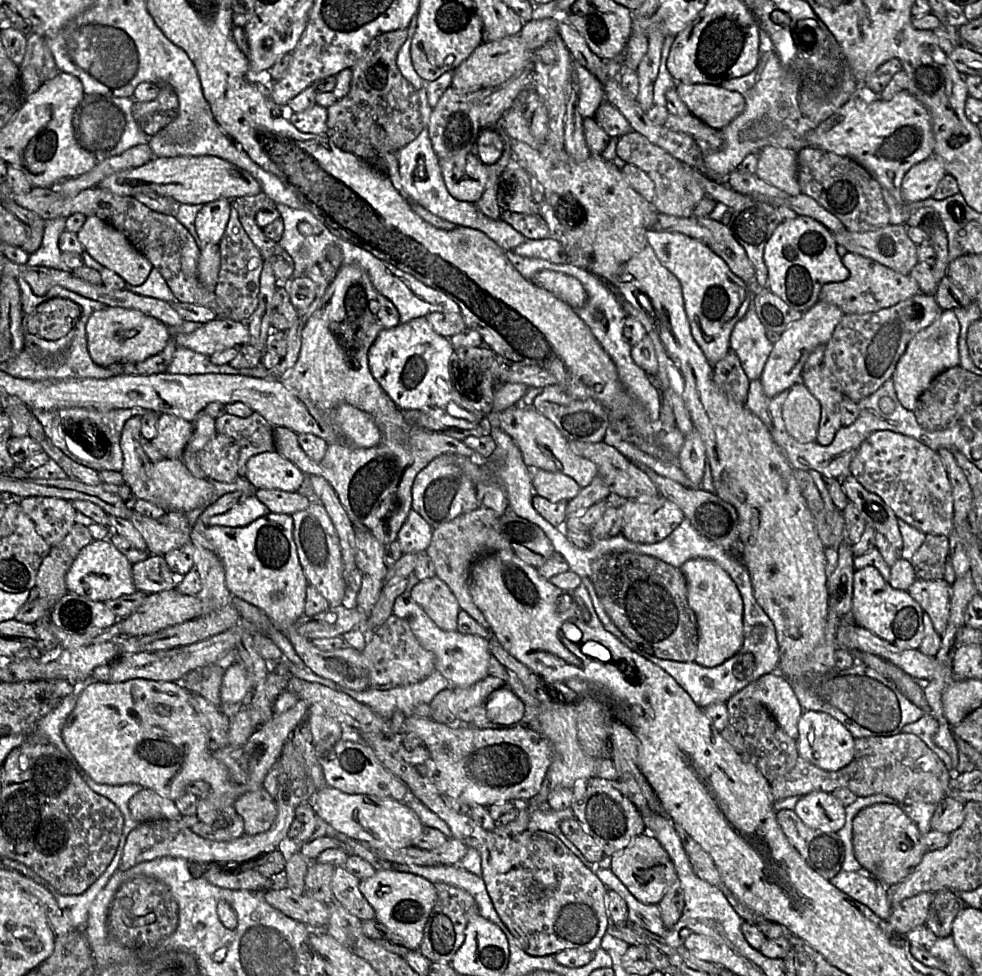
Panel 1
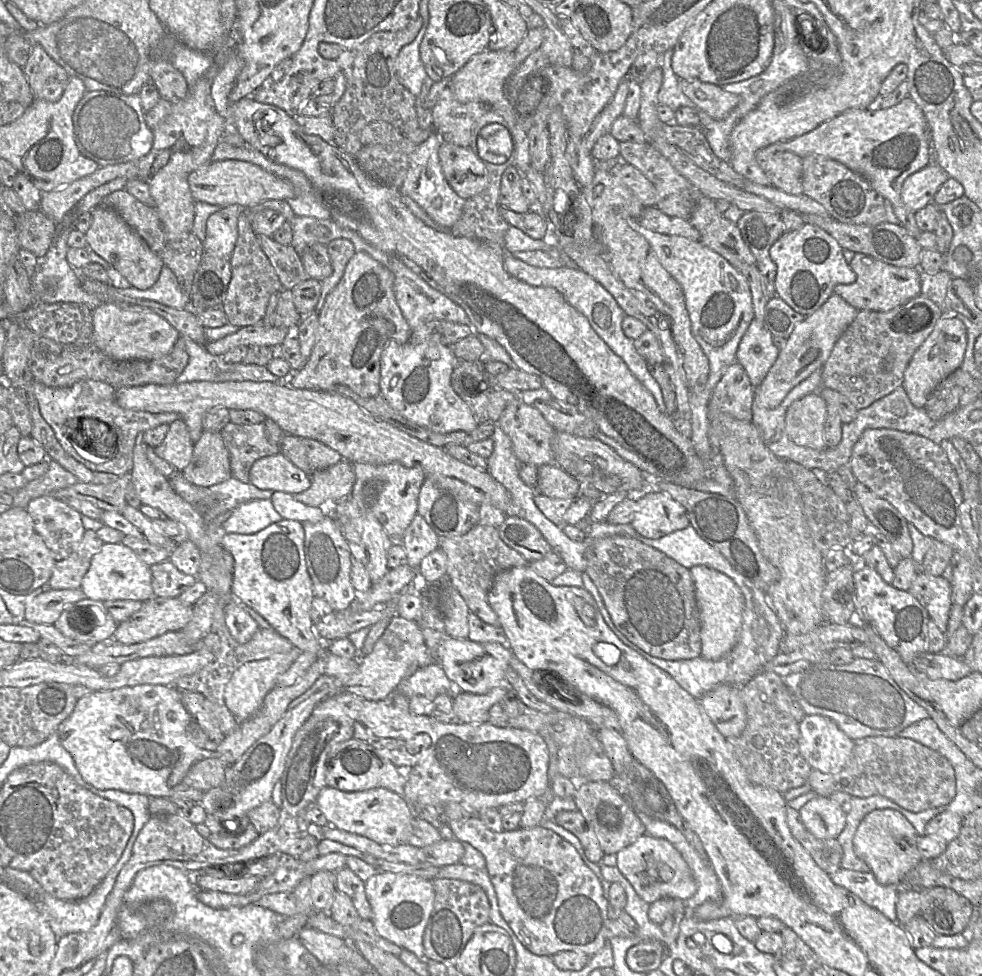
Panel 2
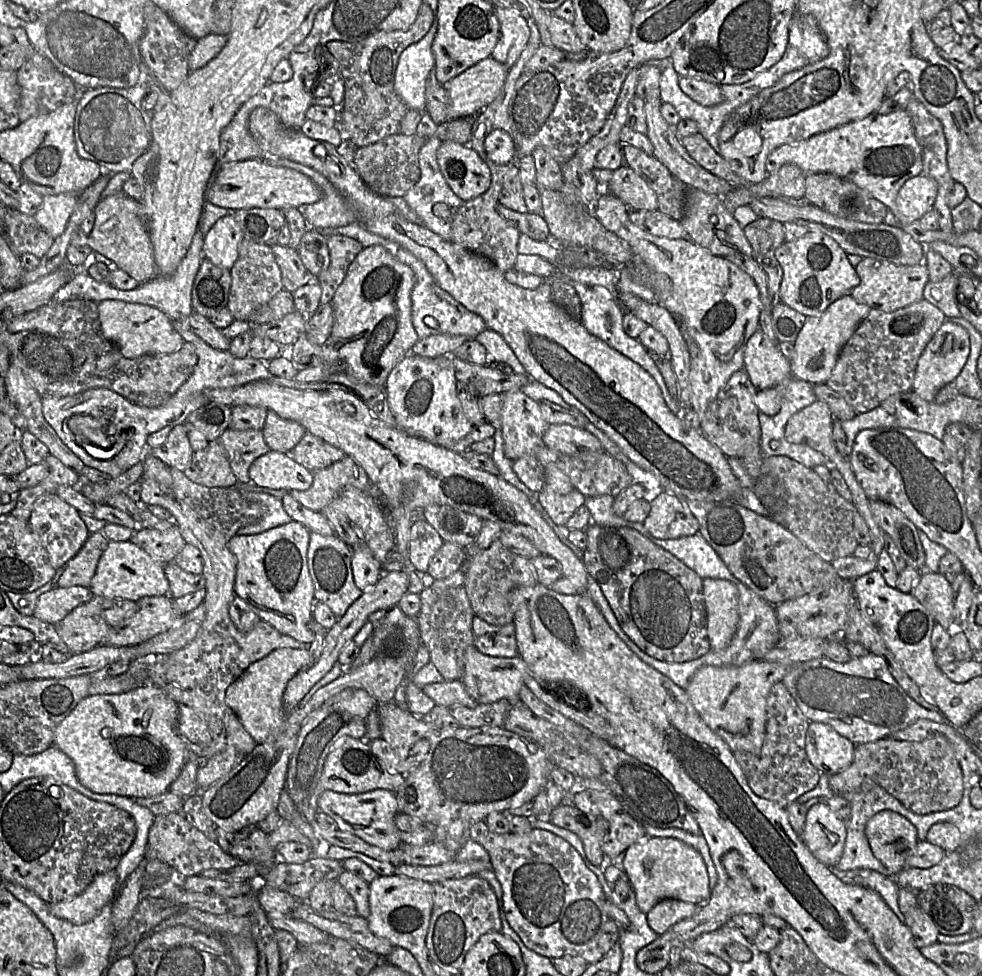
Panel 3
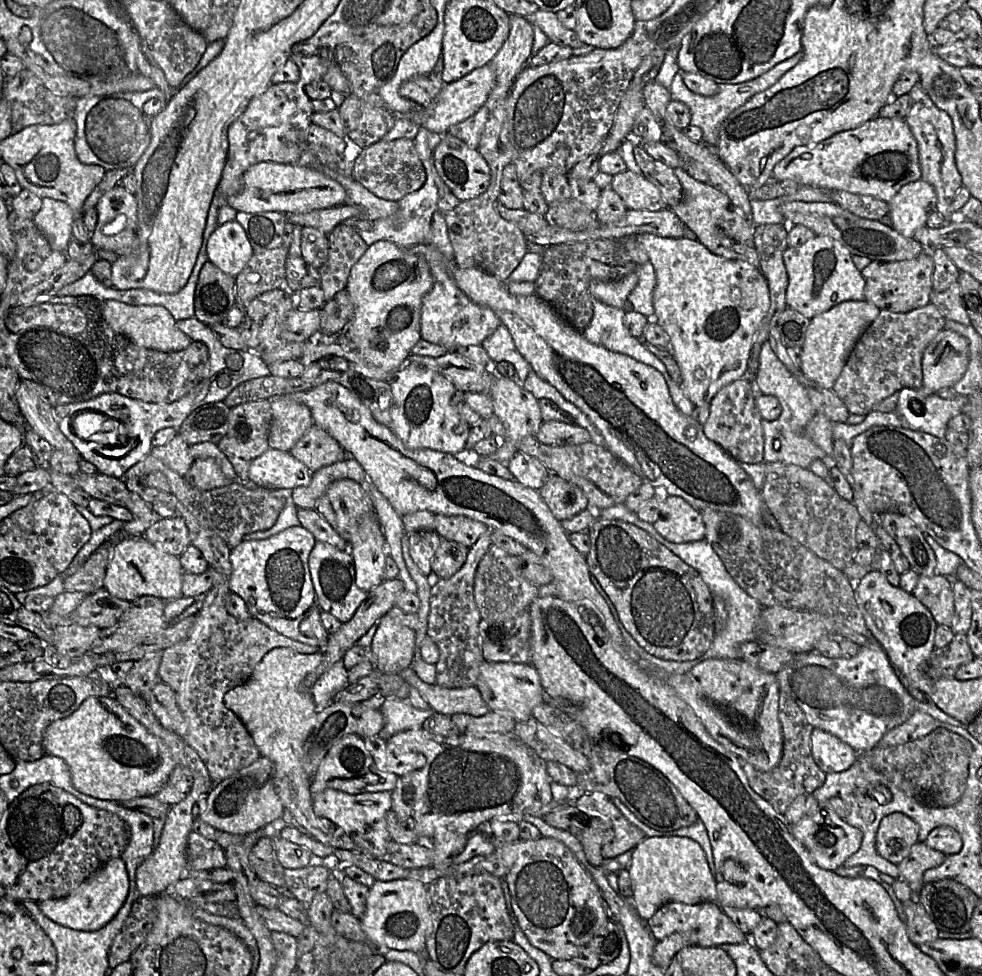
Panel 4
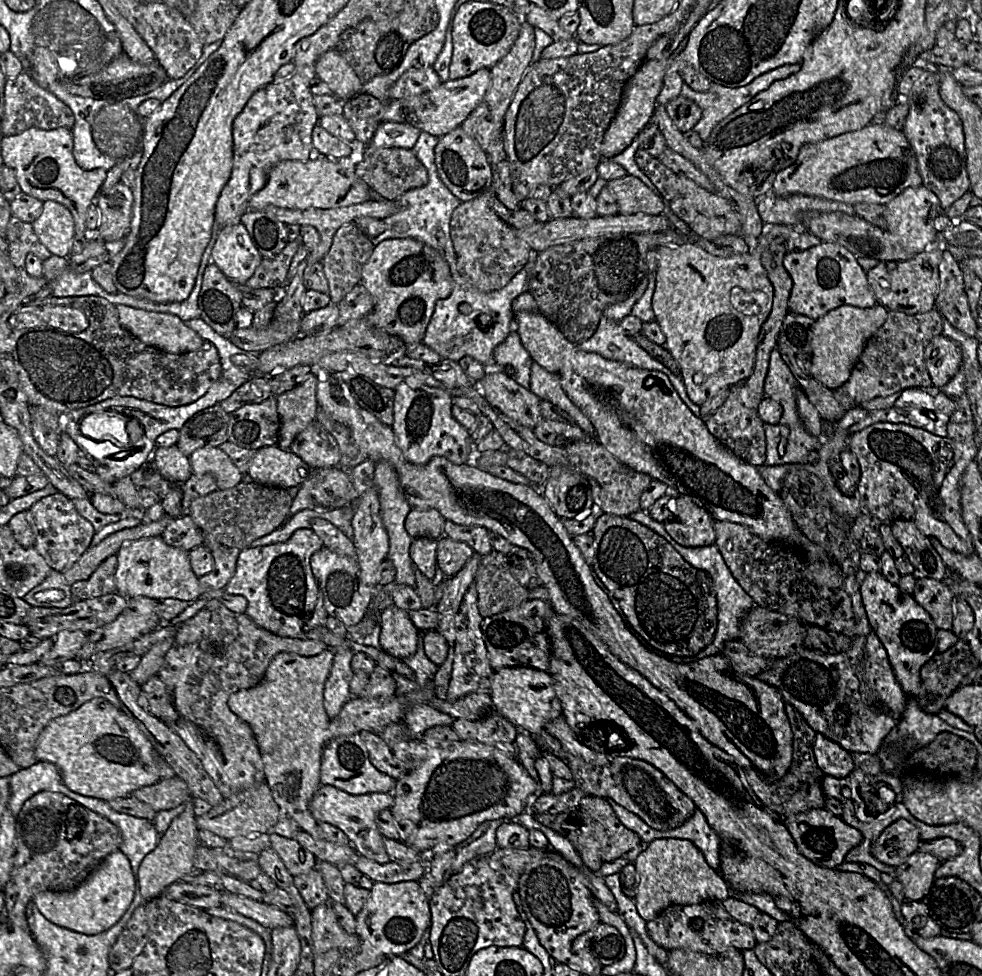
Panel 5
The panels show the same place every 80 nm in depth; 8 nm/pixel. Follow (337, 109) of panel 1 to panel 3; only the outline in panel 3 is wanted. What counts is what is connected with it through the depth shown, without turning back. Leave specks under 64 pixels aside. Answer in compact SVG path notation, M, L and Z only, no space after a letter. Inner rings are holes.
M423 2L418 16L407 30L386 31L373 34L359 42L329 41L325 47L338 61L339 75L344 82L344 101L338 109L361 116L364 120L390 118L400 121L408 112L408 107L394 89L394 77L401 53L410 45L421 40L434 21L434 13Z

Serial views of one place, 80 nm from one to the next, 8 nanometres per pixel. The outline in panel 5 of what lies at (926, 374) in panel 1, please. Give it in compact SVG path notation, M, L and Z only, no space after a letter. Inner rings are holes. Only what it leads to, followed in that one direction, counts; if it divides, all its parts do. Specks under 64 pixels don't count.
M940 334L926 345L924 361L933 386L942 388L961 368L962 351L955 341Z

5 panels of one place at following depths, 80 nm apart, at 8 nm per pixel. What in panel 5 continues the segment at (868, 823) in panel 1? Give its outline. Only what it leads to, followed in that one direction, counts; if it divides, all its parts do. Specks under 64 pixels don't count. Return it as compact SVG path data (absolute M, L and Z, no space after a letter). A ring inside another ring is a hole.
M898 819L883 830L871 853L878 861L896 868L918 850L919 844L919 830L909 821Z

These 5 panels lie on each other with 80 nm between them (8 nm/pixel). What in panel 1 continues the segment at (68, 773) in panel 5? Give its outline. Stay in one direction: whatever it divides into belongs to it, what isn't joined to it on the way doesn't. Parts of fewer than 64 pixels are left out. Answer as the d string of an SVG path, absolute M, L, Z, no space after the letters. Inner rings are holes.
M131 679L120 683L89 681L79 688L76 705L69 714L62 728L62 738L69 751L79 765L97 783L108 785L138 784L143 788L151 789L159 795L176 800L184 792L187 784L194 780L203 780L209 784L210 792L224 794L233 786L229 770L225 764L217 760L207 746L207 730L201 722L197 712L189 702L191 693L179 682L154 681L147 679Z

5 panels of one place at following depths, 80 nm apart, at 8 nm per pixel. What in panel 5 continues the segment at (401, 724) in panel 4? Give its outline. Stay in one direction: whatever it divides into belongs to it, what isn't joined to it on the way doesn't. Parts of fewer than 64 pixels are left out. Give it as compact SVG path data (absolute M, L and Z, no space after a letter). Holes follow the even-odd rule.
M424 703L408 708L402 721L407 724L414 736L421 737L427 729L433 726L451 726L454 718Z

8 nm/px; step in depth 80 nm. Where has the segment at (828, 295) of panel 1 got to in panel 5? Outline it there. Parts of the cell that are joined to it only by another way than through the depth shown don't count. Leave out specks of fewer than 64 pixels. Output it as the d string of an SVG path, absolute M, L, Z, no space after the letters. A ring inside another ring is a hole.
M931 247L906 261L880 261L876 267L866 272L877 304L889 311L900 311L907 315L926 313L934 309L939 290L939 264L943 250L941 247Z

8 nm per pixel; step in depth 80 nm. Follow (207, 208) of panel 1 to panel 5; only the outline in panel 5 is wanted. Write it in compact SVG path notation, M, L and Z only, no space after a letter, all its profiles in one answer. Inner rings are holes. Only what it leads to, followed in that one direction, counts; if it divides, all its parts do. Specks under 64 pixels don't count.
M243 224L229 225L219 230L211 261L232 282L245 284L262 259Z

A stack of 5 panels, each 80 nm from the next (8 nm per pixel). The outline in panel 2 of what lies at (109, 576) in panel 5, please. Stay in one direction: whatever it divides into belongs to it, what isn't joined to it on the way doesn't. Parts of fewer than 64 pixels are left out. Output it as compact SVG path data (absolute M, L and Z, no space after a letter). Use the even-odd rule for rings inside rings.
M85 530L81 541L65 559L55 563L48 583L49 589L65 590L80 588L87 573L92 557L97 554L104 542L92 530Z

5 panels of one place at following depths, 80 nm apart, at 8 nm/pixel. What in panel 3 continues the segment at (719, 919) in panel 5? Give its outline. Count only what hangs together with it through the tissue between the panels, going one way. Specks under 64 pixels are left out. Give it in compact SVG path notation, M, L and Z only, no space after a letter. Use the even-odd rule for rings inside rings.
M664 899L647 913L647 922L649 927L660 936L676 923L693 916L698 909L699 905L676 899Z

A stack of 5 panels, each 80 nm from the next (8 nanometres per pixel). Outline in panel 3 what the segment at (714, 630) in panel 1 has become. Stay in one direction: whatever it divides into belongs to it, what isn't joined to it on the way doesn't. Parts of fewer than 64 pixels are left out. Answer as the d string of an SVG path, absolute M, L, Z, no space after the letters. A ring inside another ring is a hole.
M705 578L702 582L710 650L719 651L730 644L737 630L739 593L728 580Z

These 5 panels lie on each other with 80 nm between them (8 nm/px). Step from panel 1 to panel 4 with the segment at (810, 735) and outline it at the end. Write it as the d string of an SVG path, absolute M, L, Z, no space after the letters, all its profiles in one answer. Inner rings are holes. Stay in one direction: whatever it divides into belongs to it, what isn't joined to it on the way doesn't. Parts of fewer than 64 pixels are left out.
M817 728L811 733L811 754L817 766L825 774L848 770L858 756L858 752L851 746Z

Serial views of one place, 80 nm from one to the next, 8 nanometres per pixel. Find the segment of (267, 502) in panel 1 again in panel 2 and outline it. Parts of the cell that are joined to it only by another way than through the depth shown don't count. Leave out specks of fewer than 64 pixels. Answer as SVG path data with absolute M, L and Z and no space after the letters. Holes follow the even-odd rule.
M274 492L270 498L275 510L283 519L300 523L318 523L327 515L326 508L307 506L286 492Z

